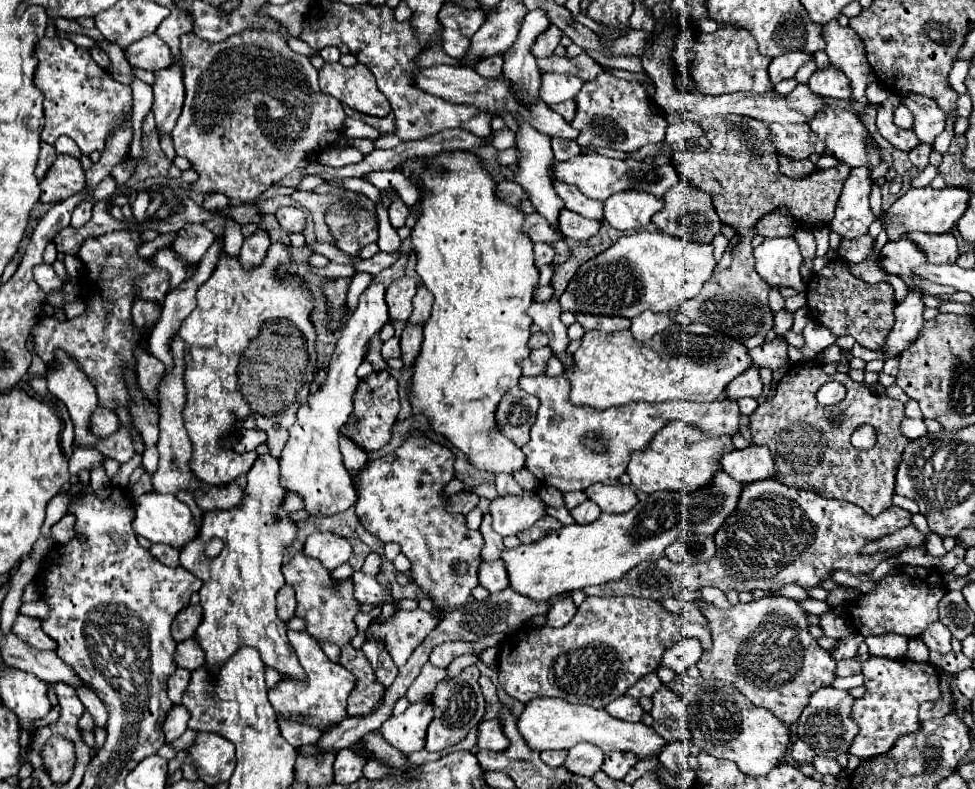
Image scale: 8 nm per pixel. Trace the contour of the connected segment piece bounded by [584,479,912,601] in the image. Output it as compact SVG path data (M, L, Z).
M776 479L754 481L744 485L738 505L724 525L716 531L716 555L700 565L690 565L684 573L676 571L676 565L660 557L652 563L636 565L620 583L604 583L604 587L588 587L586 595L612 597L612 595L632 595L662 601L676 597L680 589L700 591L702 587L722 587L722 591L754 591L766 589L776 591L782 585L796 583L800 587L816 587L824 581L832 569L846 569L852 575L862 575L872 571L888 553L880 555L860 555L860 547L872 539L880 539L898 531L900 527L912 525L912 513L900 507L888 507L878 517L860 511L854 503L826 499L812 491L798 491L786 487Z

